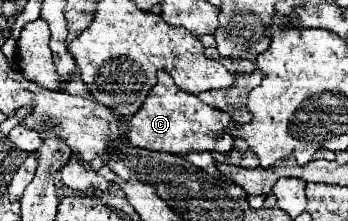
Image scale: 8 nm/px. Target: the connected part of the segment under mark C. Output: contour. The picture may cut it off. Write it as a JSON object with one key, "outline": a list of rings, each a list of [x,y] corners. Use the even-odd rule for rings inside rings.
{"outline":[[[165,70],[157,72],[157,84],[149,92],[143,108],[133,114],[129,122],[127,140],[131,146],[149,148],[167,154],[187,152],[221,152],[233,150],[233,136],[229,130],[235,126],[229,114],[203,104],[197,96],[183,92]]]}

